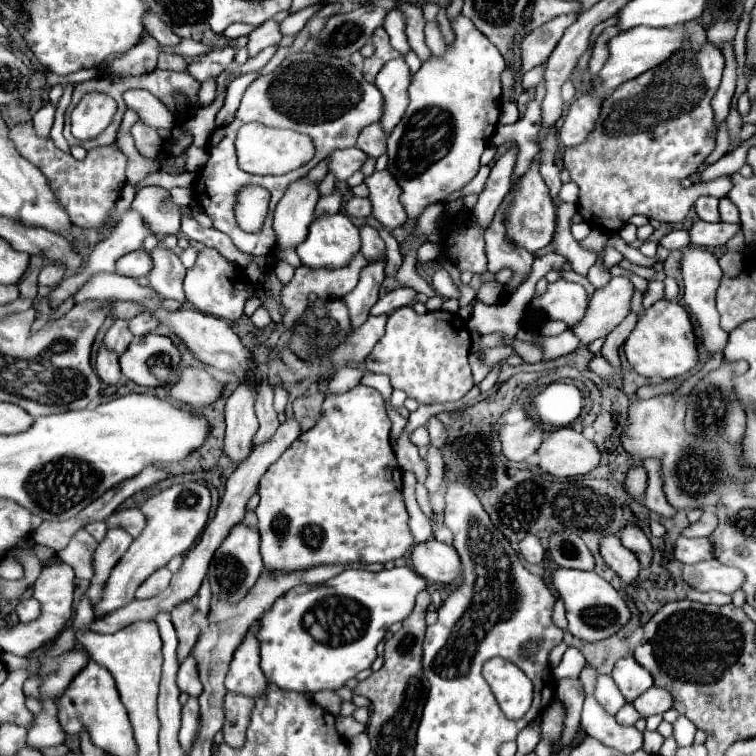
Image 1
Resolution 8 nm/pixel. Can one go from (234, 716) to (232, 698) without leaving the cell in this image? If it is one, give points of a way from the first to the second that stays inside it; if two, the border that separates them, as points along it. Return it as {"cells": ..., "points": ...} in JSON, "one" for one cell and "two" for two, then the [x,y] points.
{"cells":"one","points":[[232,707]]}

